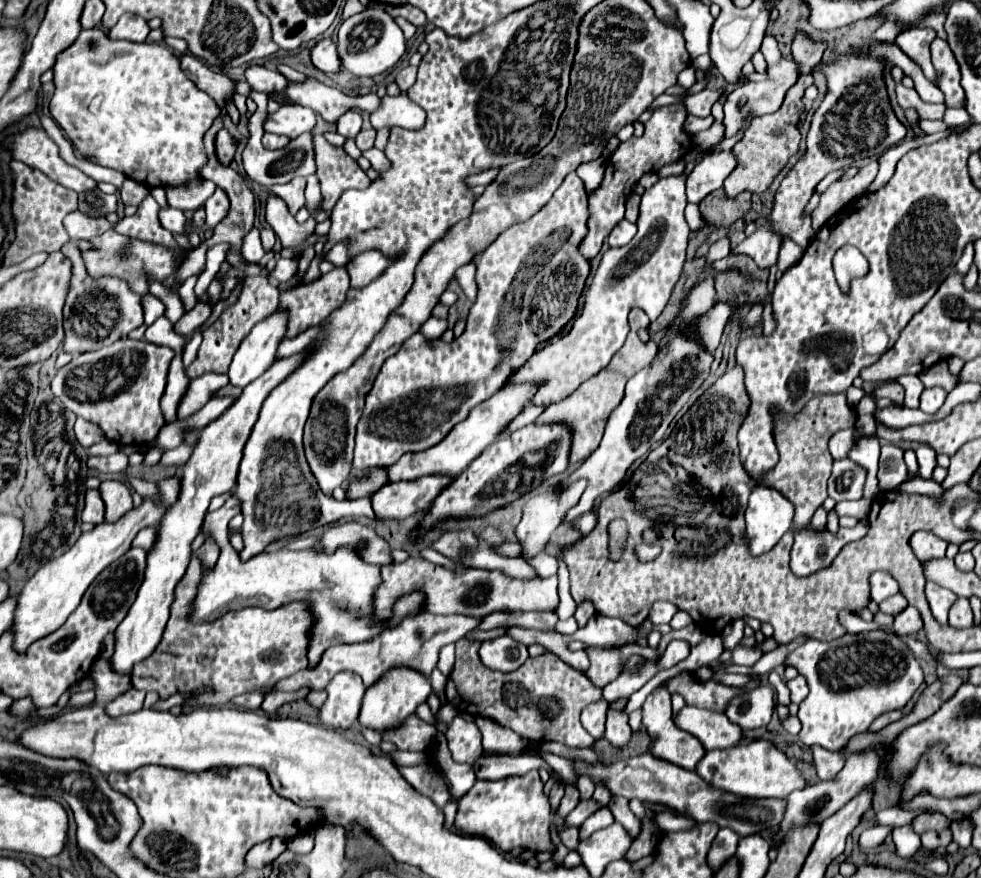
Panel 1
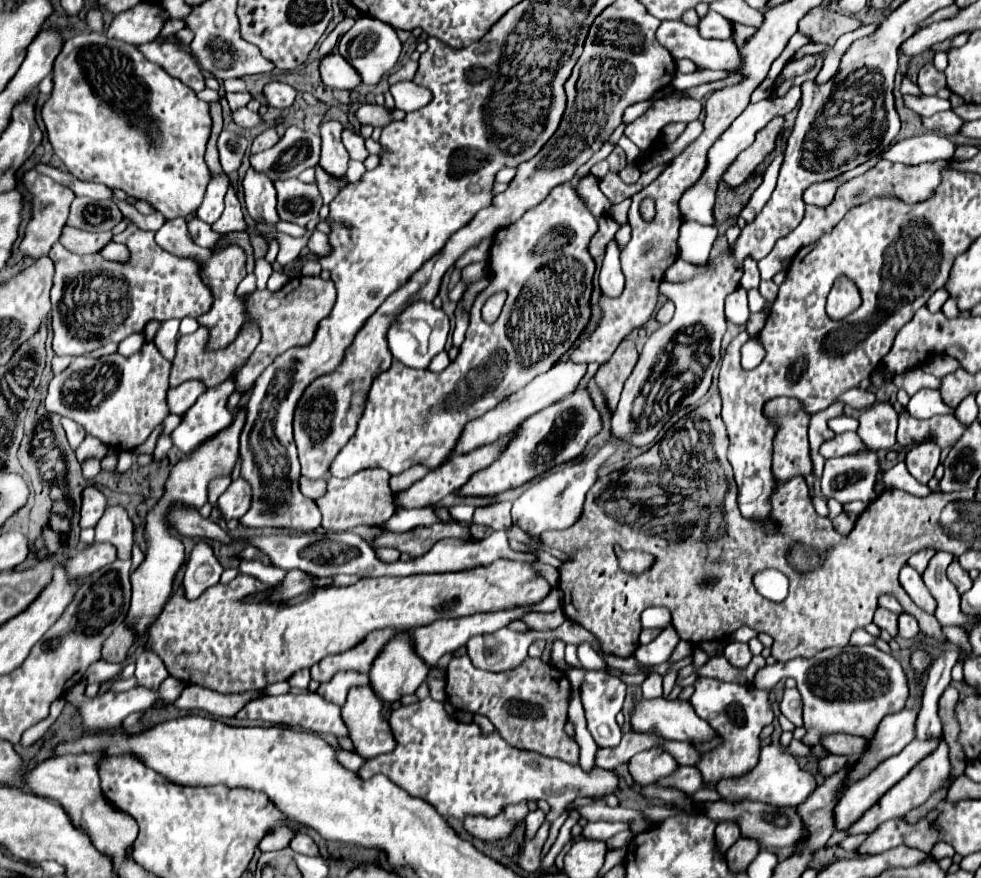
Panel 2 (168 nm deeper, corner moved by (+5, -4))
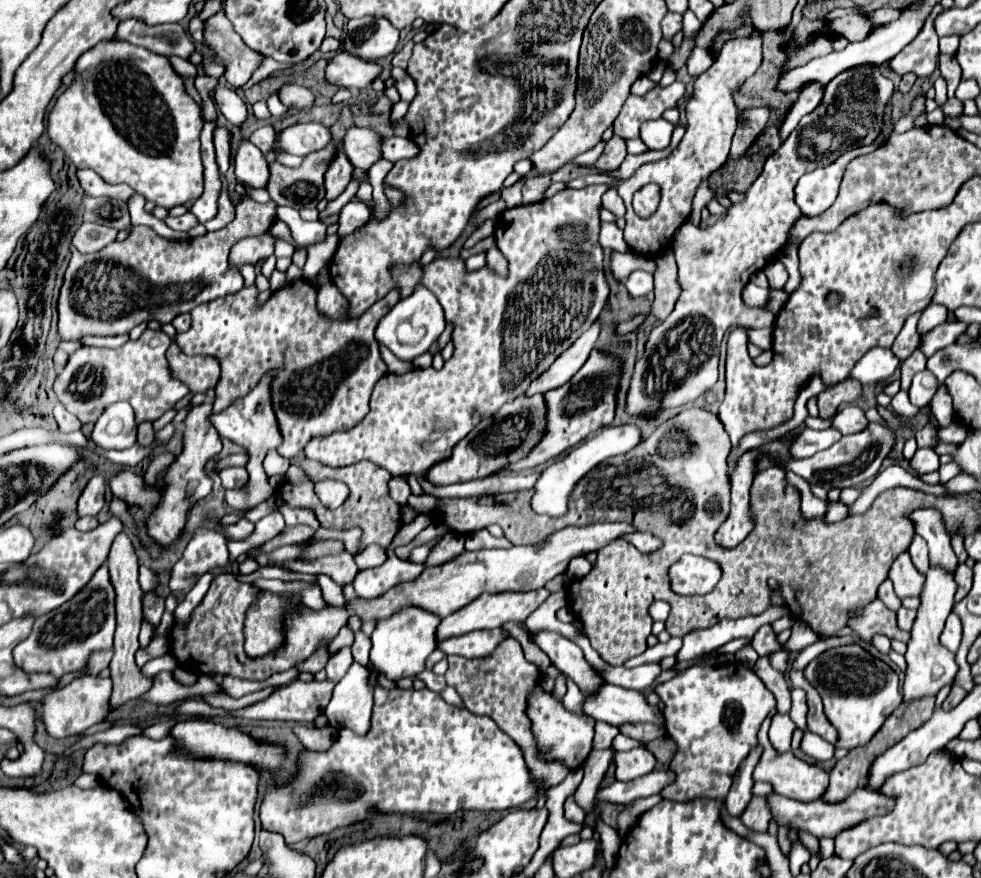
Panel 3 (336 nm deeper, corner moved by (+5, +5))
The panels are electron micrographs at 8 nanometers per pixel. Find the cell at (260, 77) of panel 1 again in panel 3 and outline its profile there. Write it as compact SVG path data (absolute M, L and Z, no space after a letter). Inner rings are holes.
M289 84L289 86L283 86L279 90L279 96L281 96L281 102L289 108L297 108L297 110L311 110L315 106L315 94L303 86L297 86L297 84Z

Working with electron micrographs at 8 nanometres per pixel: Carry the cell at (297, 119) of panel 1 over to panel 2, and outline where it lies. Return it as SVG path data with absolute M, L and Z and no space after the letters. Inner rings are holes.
M247 107L233 111L233 121L235 121L237 125L245 127L245 129L259 127L259 125L263 125L263 123L265 123L265 119L263 119L259 113L253 113L253 111L249 111Z

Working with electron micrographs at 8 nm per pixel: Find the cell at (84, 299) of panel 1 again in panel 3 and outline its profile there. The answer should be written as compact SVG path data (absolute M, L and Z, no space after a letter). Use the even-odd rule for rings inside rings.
M240 196L235 205L235 220L217 230L207 232L205 236L187 238L187 240L167 240L157 236L147 226L133 226L131 234L123 242L113 242L101 252L95 254L79 254L75 248L71 248L71 262L65 272L65 280L61 286L59 296L59 336L61 340L77 340L81 336L115 336L115 334L127 334L131 328L135 328L141 322L157 320L161 324L169 324L175 316L191 312L195 306L211 302L219 296L235 294L243 288L243 276L237 266L229 266L229 252L235 242L247 236L259 236L271 228L275 222L275 202L259 204L251 200L249 196ZM141 294L147 294L145 306L137 306L133 298L139 298Z

